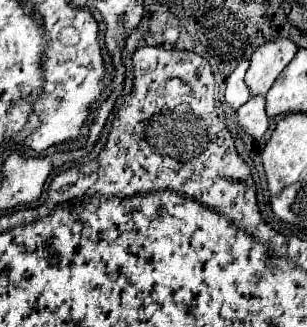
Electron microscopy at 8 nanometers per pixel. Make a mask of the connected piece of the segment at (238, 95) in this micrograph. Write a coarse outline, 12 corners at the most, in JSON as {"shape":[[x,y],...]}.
{"shape":[[249,62],[227,78],[225,100],[233,110],[251,98],[243,76]]}

